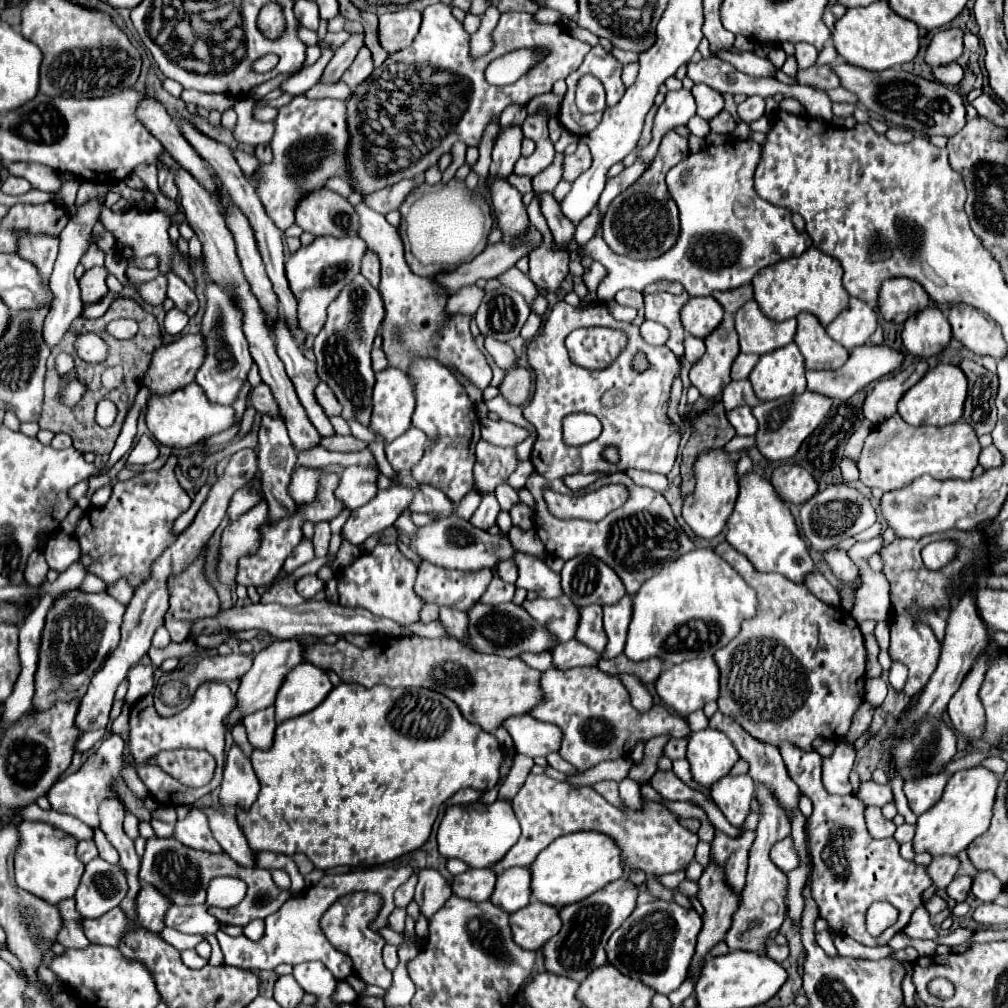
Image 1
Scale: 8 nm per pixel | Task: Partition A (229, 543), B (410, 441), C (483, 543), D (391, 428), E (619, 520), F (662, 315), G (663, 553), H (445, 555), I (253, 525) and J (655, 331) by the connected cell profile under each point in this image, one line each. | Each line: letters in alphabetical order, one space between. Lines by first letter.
A I
B
C H
D
E G
F
J

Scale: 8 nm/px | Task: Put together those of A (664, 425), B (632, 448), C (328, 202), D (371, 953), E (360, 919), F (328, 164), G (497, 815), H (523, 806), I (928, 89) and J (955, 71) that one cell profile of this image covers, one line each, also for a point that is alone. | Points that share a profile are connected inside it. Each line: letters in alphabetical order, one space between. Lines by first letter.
A B
C
D E
F
G
H
I
J

